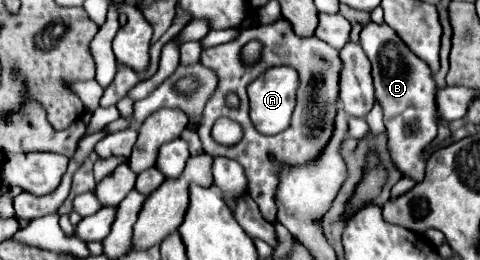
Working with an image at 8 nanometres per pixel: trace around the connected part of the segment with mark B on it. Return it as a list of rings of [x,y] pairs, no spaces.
[[[368,22],[360,32],[360,44],[372,64],[372,78],[376,88],[376,100],[384,110],[384,124],[388,132],[390,154],[404,176],[412,176],[416,182],[424,178],[424,158],[422,150],[436,136],[436,86],[430,68],[416,58],[408,46],[398,38],[398,34],[386,24]]]

